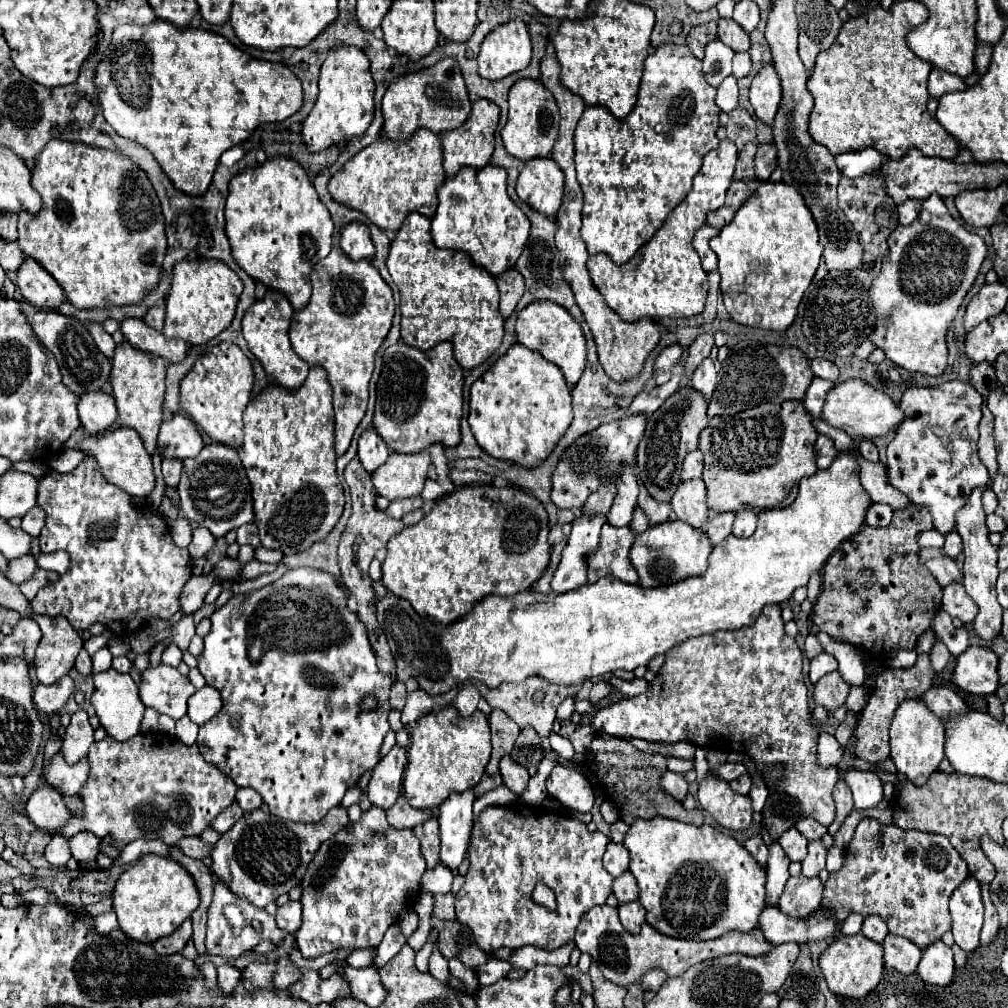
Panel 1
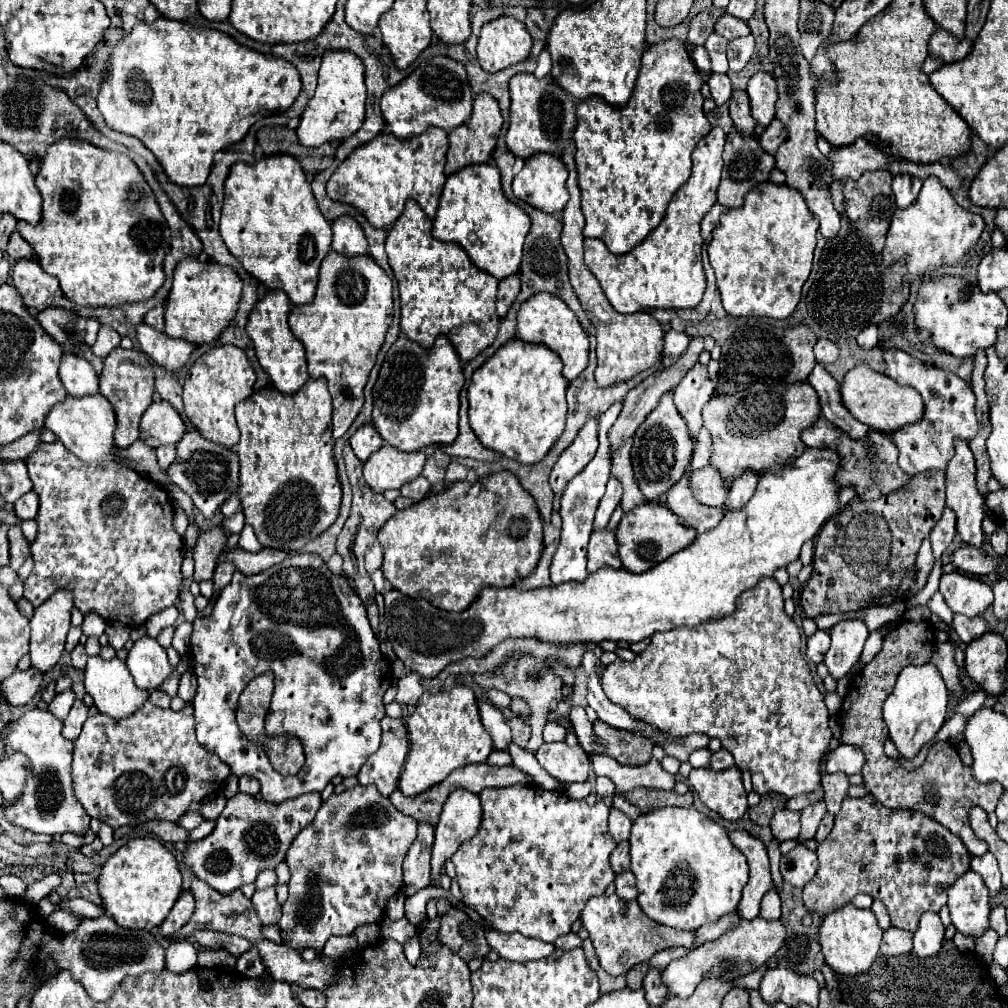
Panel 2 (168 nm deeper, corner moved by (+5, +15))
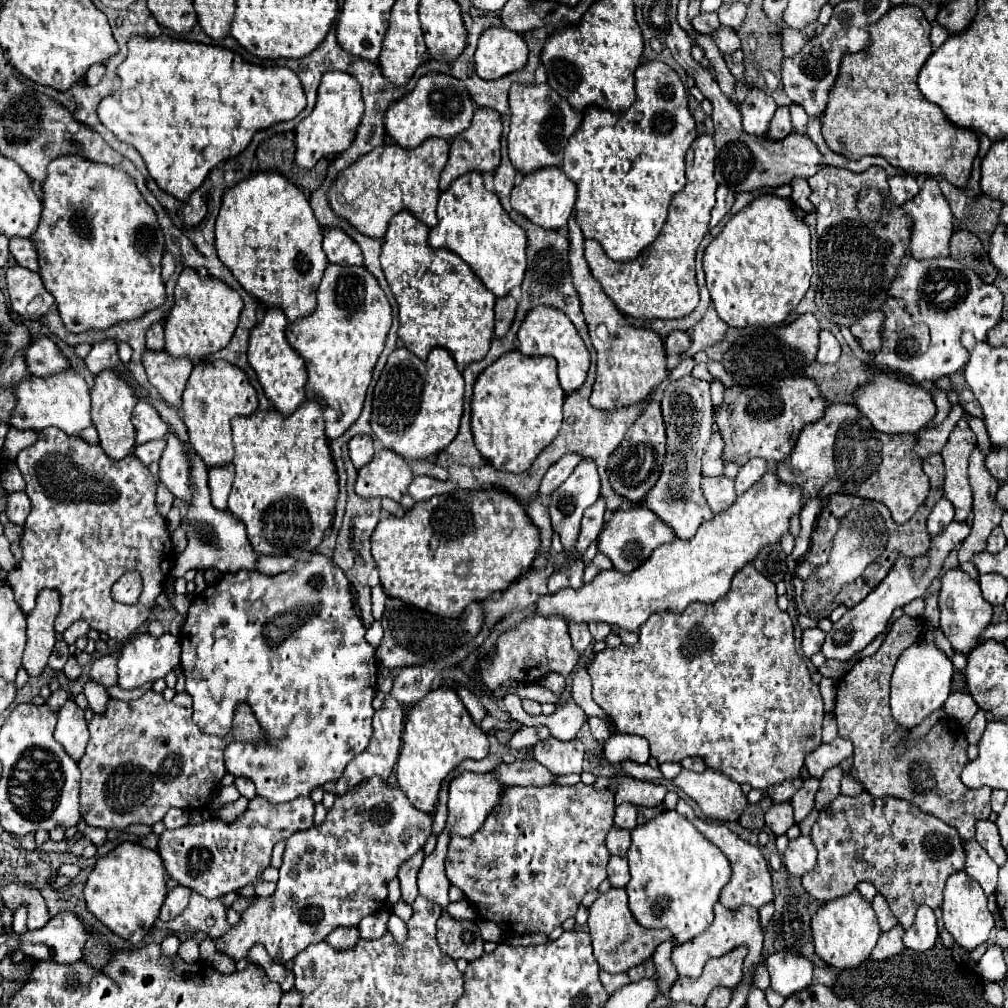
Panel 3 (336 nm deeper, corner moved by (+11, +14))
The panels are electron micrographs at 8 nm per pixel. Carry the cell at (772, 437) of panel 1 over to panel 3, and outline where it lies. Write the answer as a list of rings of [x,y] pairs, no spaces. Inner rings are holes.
[[[788,377],[778,385],[766,387],[728,387],[724,391],[724,403],[714,407],[714,421],[724,439],[722,459],[724,463],[752,457],[762,457],[774,463],[786,461],[802,427],[824,417],[824,411],[826,401],[816,383],[808,377]]]

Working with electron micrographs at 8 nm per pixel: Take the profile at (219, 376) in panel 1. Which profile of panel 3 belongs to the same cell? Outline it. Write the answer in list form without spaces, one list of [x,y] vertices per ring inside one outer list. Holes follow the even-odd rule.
[[[222,359],[196,363],[182,393],[182,421],[188,429],[192,449],[212,467],[230,463],[234,457],[230,419],[236,415],[252,415],[256,407],[256,389],[250,385],[242,369]]]

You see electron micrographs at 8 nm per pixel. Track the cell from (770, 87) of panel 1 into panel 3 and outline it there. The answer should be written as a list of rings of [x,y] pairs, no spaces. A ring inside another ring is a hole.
[[[752,87],[746,93],[746,99],[740,105],[740,113],[742,113],[742,125],[746,133],[764,137],[768,131],[768,123],[776,111],[776,101],[762,89]]]

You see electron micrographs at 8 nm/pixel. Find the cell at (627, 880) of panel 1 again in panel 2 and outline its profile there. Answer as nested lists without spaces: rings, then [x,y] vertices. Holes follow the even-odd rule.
[[[628,842],[616,844],[616,848],[614,848],[612,856],[610,856],[610,864],[612,864],[616,874],[630,868],[630,844]]]

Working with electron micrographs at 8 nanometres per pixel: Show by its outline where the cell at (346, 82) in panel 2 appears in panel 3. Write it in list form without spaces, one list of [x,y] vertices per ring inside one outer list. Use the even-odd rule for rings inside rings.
[[[344,71],[324,73],[322,83],[318,87],[318,99],[314,111],[306,119],[302,119],[296,127],[296,165],[310,169],[324,155],[338,155],[344,149],[348,149],[356,135],[362,115],[364,115],[362,93],[354,77]]]

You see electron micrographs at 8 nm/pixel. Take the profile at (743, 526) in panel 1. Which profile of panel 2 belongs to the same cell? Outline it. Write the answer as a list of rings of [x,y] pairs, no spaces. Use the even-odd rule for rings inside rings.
[[[746,470],[742,476],[738,476],[730,486],[726,508],[732,508],[732,510],[742,508],[752,498],[752,494],[756,490],[756,484],[758,484],[758,476],[752,470]]]

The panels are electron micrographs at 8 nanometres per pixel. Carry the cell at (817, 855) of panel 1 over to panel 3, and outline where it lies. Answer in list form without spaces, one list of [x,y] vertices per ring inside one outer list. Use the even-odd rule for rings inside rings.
[[[810,777],[804,781],[802,789],[796,791],[796,795],[790,799],[792,807],[794,807],[794,819],[796,823],[800,823],[812,809],[814,809],[814,797],[816,797],[816,791],[818,791],[818,779]]]

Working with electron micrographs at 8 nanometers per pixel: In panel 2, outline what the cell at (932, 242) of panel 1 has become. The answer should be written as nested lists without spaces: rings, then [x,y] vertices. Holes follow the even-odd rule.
[[[930,176],[924,180],[924,186],[912,206],[898,210],[892,218],[886,248],[884,248],[884,264],[892,264],[898,258],[906,258],[910,282],[924,278],[928,272],[950,264],[956,266],[962,256],[974,248],[980,234],[984,230],[984,220],[980,214],[972,214],[956,204],[950,190],[936,178]]]

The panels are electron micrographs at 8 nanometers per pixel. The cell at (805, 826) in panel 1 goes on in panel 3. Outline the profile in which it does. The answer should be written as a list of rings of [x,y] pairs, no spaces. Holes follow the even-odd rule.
[[[792,779],[782,785],[774,785],[772,789],[768,789],[768,795],[774,803],[788,803],[790,797],[802,787],[802,783],[804,783],[804,779]]]

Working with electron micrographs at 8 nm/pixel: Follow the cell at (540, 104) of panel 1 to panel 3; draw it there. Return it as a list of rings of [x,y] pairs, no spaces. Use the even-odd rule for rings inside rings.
[[[514,83],[510,87],[510,111],[512,121],[508,133],[508,153],[512,165],[524,175],[546,165],[560,165],[570,135],[582,123],[582,113],[574,111],[564,97],[556,97],[548,83]]]

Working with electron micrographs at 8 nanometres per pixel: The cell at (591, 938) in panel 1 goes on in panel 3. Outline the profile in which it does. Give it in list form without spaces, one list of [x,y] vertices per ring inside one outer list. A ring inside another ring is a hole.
[[[610,889],[608,893],[600,895],[592,907],[588,909],[588,929],[592,937],[592,947],[594,947],[594,957],[598,965],[608,971],[608,973],[622,973],[628,971],[630,967],[646,961],[652,957],[656,947],[664,941],[672,941],[672,933],[668,929],[646,929],[634,921],[630,909],[628,909],[628,897],[624,889]]]

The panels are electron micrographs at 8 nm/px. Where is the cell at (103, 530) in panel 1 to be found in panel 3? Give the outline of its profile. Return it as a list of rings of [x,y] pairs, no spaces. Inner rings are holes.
[[[44,429],[38,441],[18,453],[16,465],[26,481],[26,495],[32,501],[32,511],[24,525],[22,535],[22,563],[8,573],[8,583],[14,589],[16,603],[24,613],[30,613],[36,603],[38,591],[44,587],[58,589],[62,595],[62,609],[56,619],[56,631],[64,633],[74,621],[86,621],[98,633],[114,641],[126,641],[146,619],[148,609],[164,589],[164,579],[168,577],[174,561],[174,547],[166,527],[166,519],[156,507],[156,481],[148,473],[146,465],[138,457],[128,455],[120,461],[112,461],[100,445],[90,445],[82,437],[72,437],[60,429]],[[124,573],[140,573],[142,595],[136,605],[116,603],[110,595],[112,585]]]

